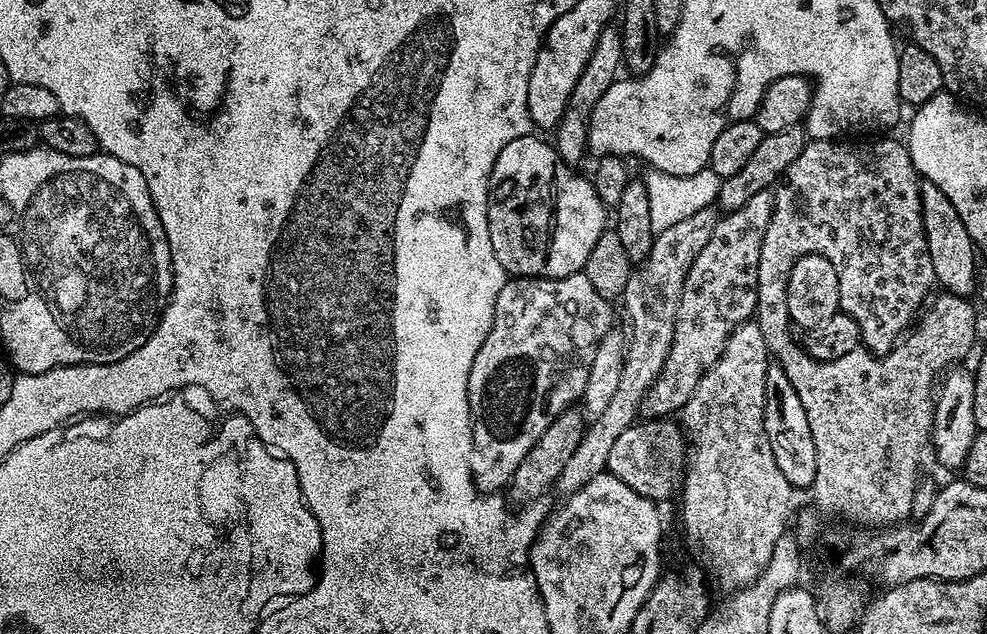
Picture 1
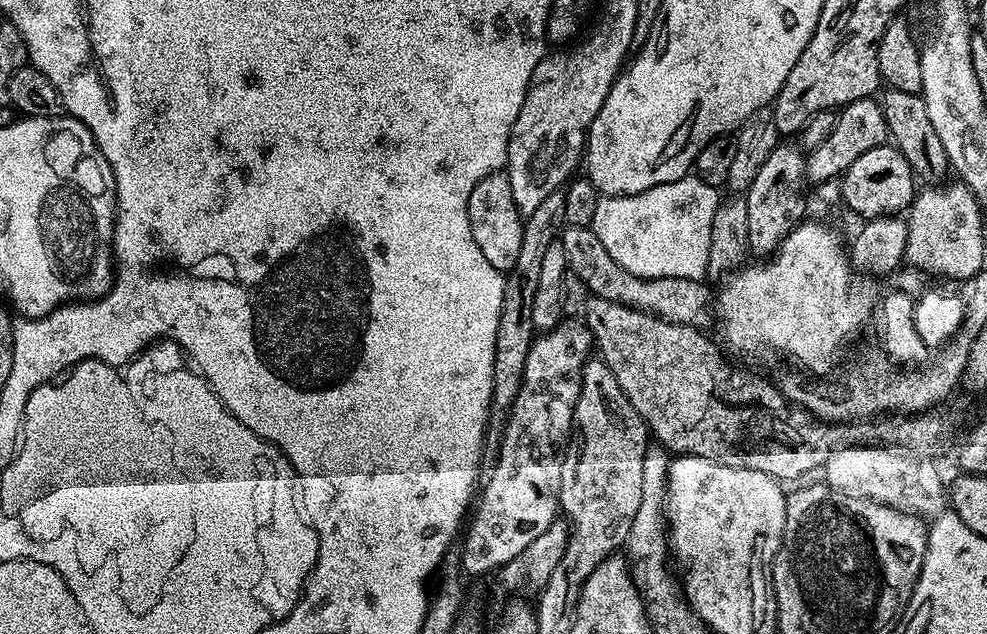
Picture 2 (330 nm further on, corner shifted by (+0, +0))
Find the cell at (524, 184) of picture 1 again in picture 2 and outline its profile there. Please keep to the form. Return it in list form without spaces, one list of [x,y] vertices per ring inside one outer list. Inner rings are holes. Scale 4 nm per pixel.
[[[494,170],[489,176],[482,178],[482,182],[474,186],[474,190],[468,192],[468,230],[474,234],[476,248],[482,250],[484,262],[493,270],[507,273],[515,266],[515,259],[518,258],[522,245],[524,223],[522,213],[514,202],[512,186],[503,171]]]

